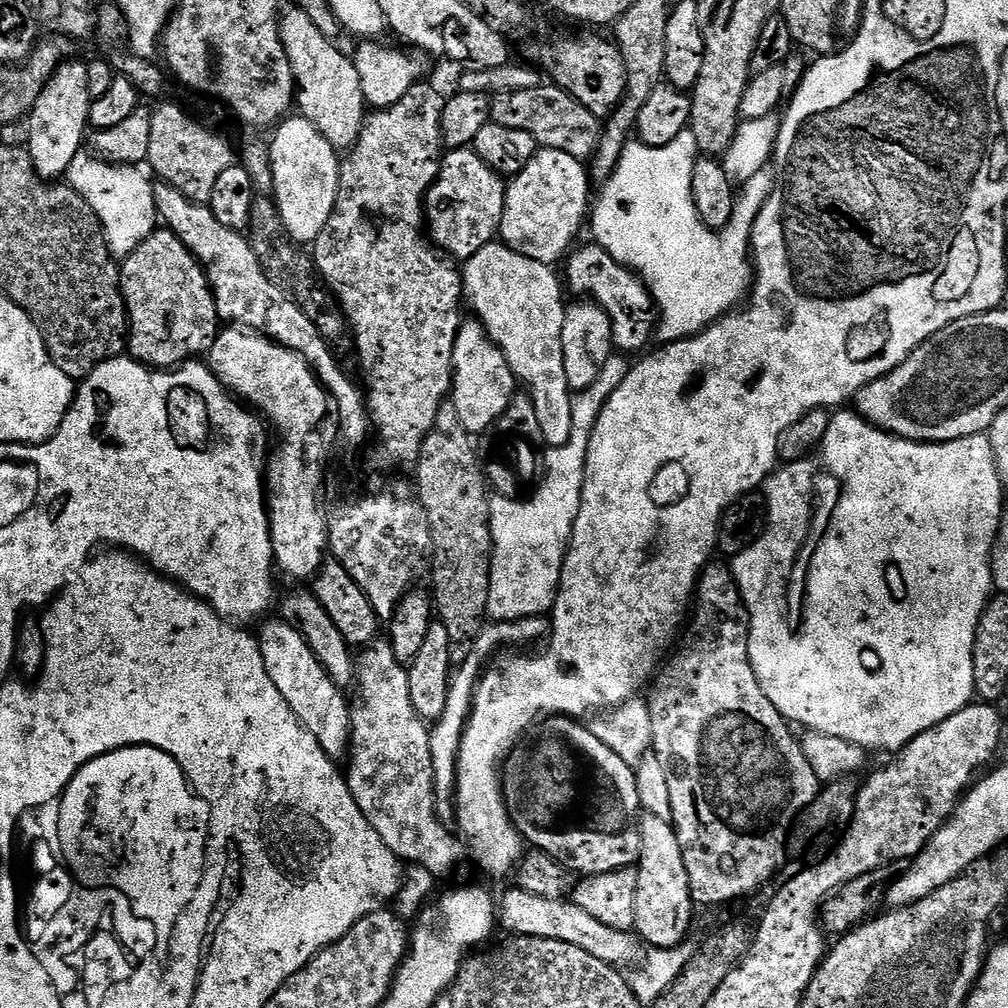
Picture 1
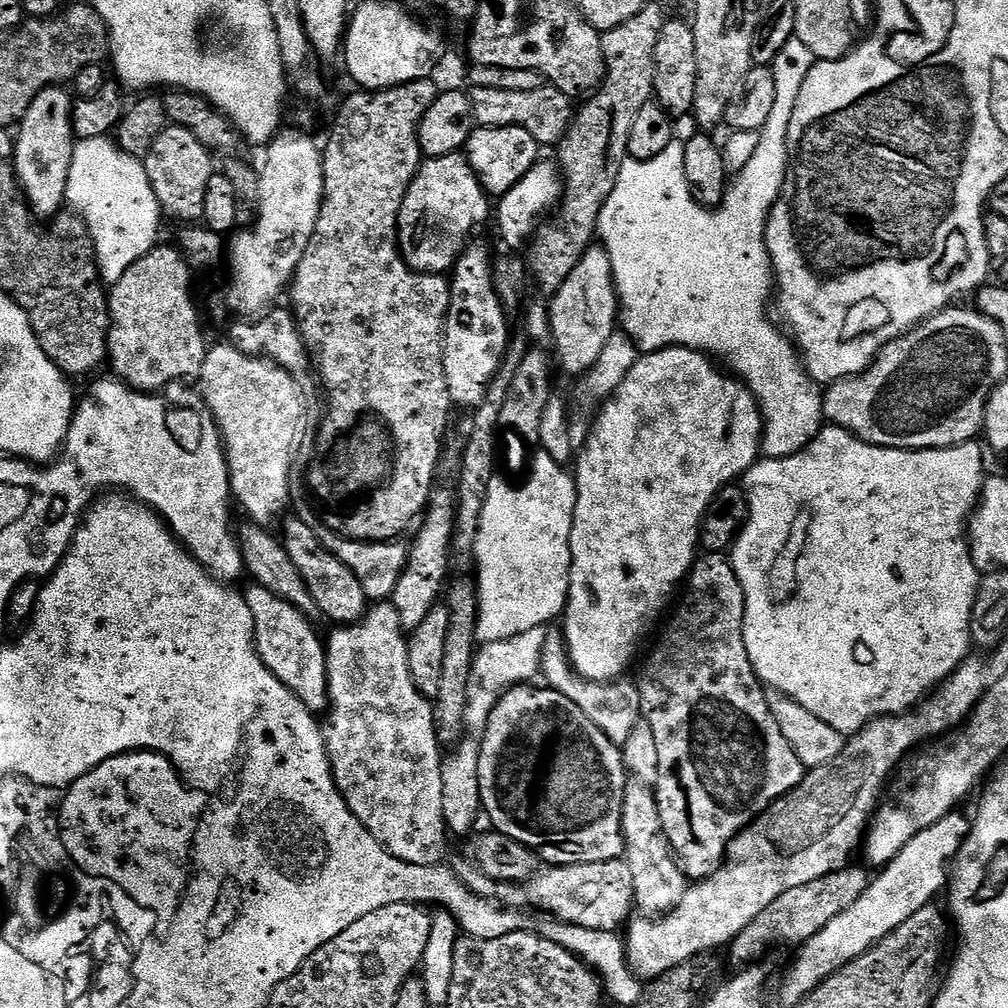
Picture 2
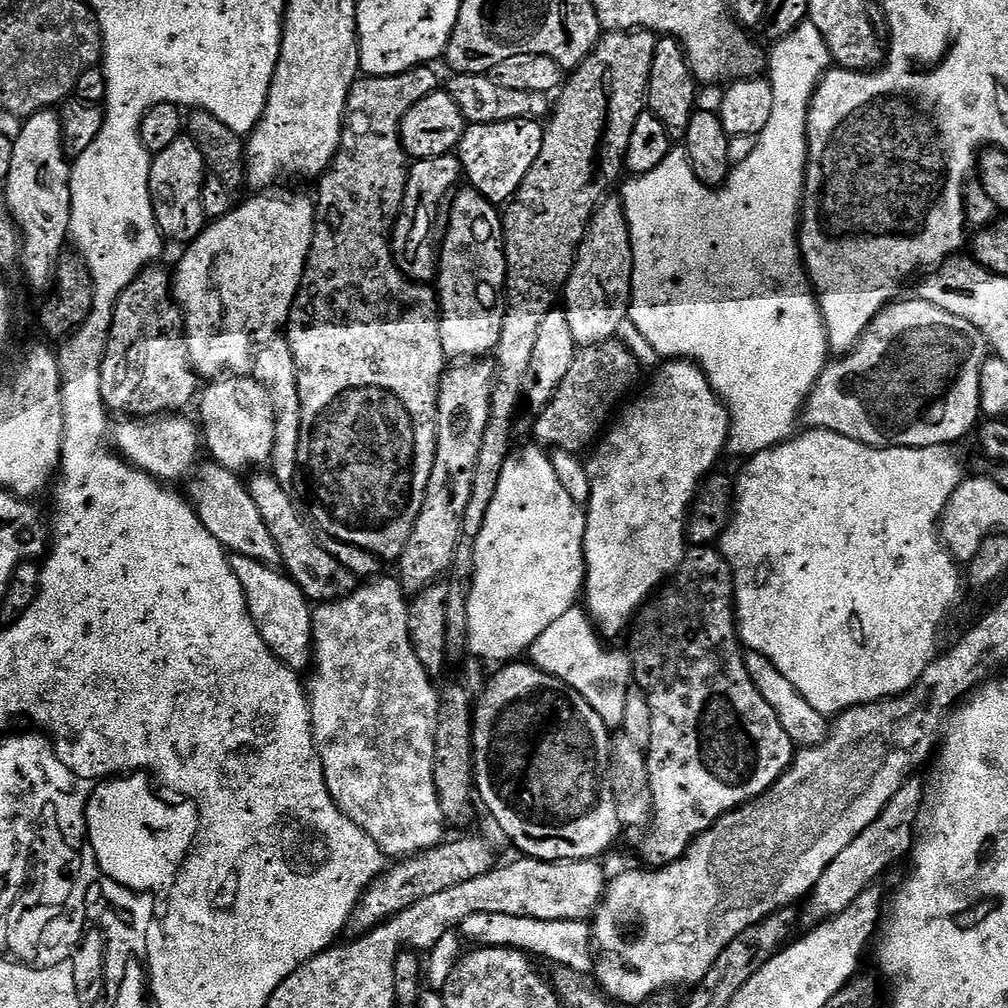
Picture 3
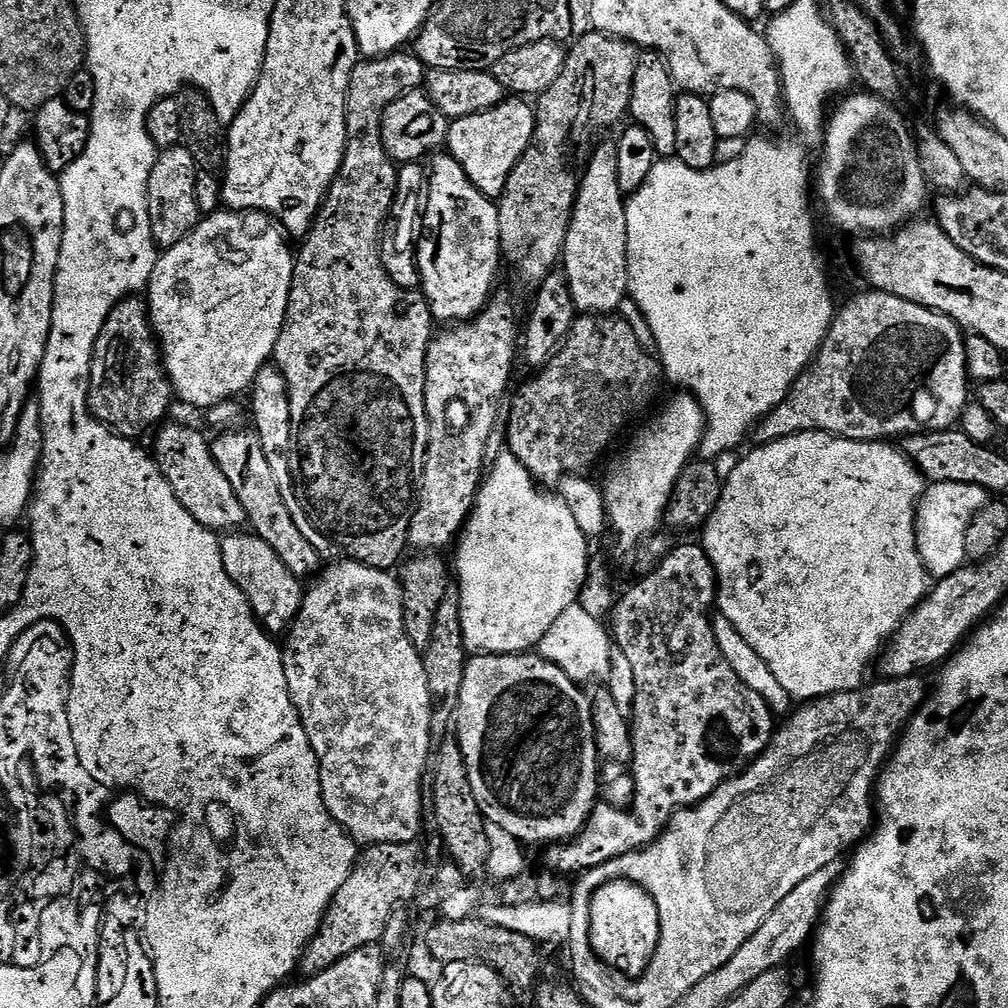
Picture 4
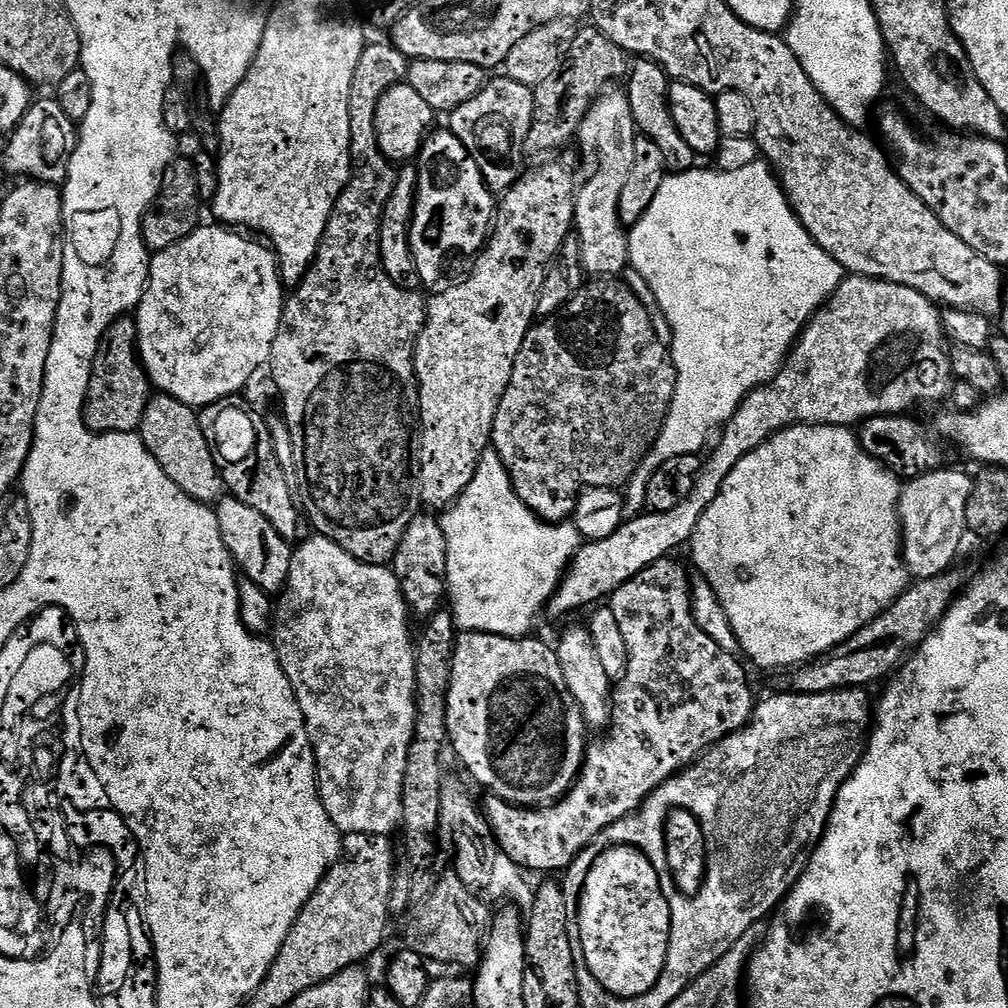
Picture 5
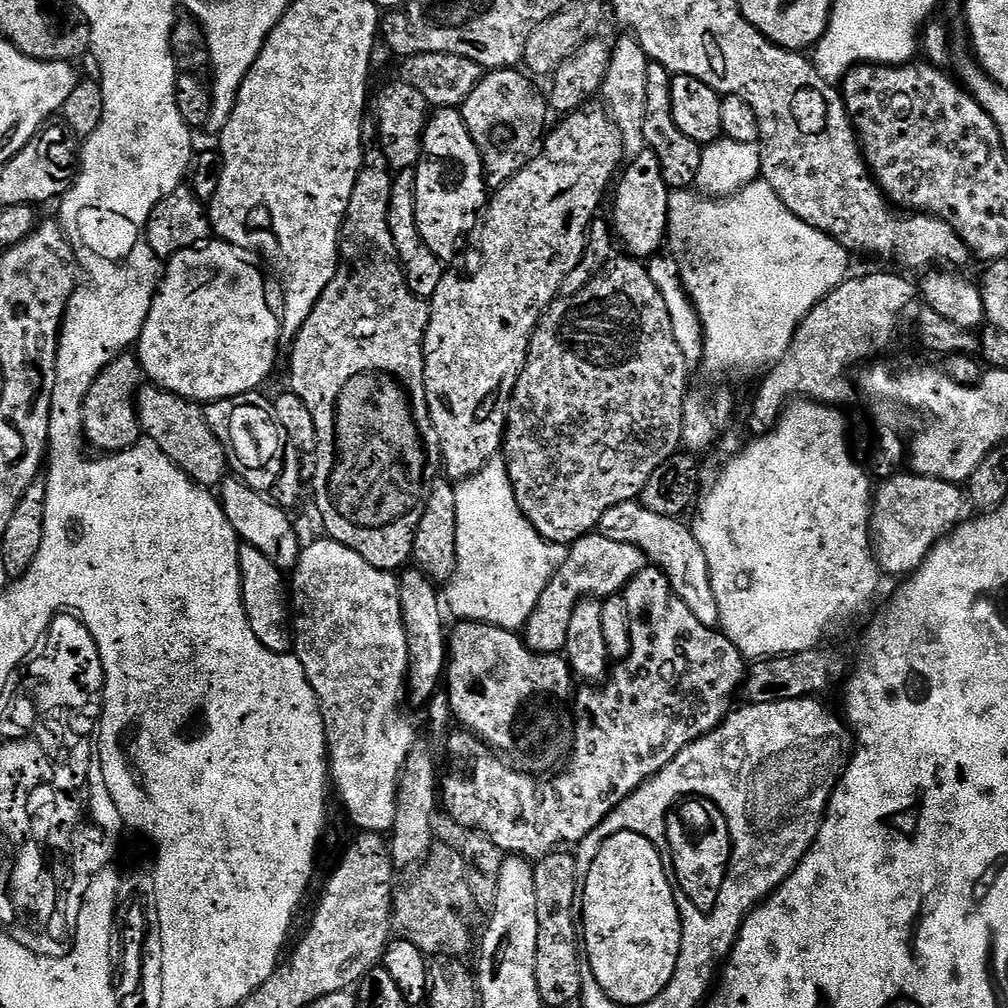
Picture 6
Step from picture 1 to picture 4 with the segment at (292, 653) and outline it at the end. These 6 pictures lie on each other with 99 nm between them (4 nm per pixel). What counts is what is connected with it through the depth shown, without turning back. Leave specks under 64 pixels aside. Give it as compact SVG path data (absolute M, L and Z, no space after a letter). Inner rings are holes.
M233 530L227 533L221 539L220 549L226 572L244 591L244 597L256 613L261 625L272 634L287 633L304 602L305 589L302 587L301 577L295 576L288 569L286 562L274 552L274 546L267 544L263 536L253 534L251 531Z

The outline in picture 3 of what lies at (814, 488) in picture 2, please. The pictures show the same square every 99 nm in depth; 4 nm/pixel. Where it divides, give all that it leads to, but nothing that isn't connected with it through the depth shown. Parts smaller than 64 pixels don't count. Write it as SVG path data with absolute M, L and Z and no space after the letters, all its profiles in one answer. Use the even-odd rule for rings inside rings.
M814 428L804 430L804 433L802 432L793 435L792 439L786 440L782 444L775 444L770 450L759 452L758 455L751 457L745 463L748 465L745 466L744 473L741 474L740 480L738 476L734 484L734 511L731 513L728 526L724 530L724 535L718 541L718 551L724 557L728 568L732 572L734 615L736 617L738 636L742 641L743 647L757 652L759 656L765 656L778 670L778 674L782 674L782 678L786 678L786 682L790 682L790 686L794 686L794 690L798 690L798 694L802 698L806 698L806 702L810 702L810 706L814 706L814 710L821 712L825 718L832 718L841 712L845 712L847 708L858 707L859 704L872 704L875 700L887 700L893 696L904 695L908 689L913 688L916 684L916 679L924 672L926 666L932 663L937 656L941 655L940 627L943 626L944 619L948 616L948 611L955 606L956 599L960 596L960 578L962 582L962 572L956 569L958 567L957 561L942 543L942 532L938 525L941 523L944 508L948 505L948 500L957 486L960 485L961 480L965 479L966 472L960 469L960 460L952 453L953 449L942 444L930 446L929 448L871 448L862 442L854 442L854 438L846 438L842 434L834 434L830 430Z

